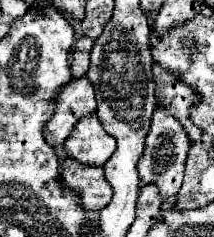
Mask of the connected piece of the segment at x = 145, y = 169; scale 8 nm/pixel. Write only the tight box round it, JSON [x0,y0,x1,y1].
[137,108,191,198]

